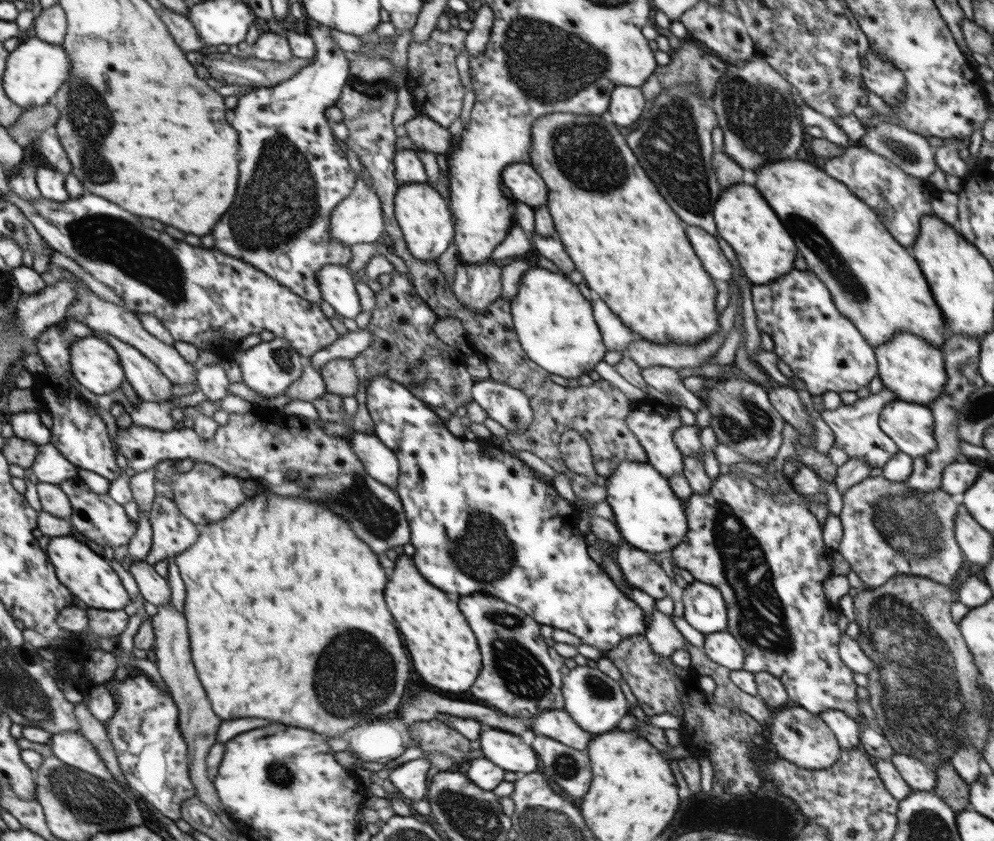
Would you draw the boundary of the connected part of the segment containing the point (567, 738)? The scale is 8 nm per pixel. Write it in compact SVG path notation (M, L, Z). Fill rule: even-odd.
M564 709L539 712L529 719L529 728L536 736L549 736L578 751L587 750L590 741L595 737L582 730Z

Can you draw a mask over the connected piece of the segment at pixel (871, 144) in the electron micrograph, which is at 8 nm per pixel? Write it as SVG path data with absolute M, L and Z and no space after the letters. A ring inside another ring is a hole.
M883 122L866 129L858 143L896 164L897 168L919 179L927 179L937 170L935 152L927 138Z

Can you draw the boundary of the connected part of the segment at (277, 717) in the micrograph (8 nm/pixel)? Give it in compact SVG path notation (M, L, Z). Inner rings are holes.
M275 492L248 497L247 502L244 502L226 519L201 526L198 540L184 552L175 555L172 560L179 568L185 584L184 614L194 668L196 668L196 674L200 676L199 680L202 680L204 691L210 698L213 711L223 721L236 720L236 718L266 718L266 720L288 724L288 726L308 728L326 737L346 737L346 733L352 726L376 720L380 715L388 714L400 706L406 682L410 678L410 658L400 640L396 622L384 602L384 588L388 582L386 570L380 566L380 560L370 550L370 546L364 544L364 540L360 540L356 534L352 534L352 528L346 524L346 520L332 514L322 504L304 502L304 499L300 502L300 498L296 496L278 496ZM328 646L334 646L334 650L324 652ZM358 646L366 654L372 654L368 650L374 650L374 654L384 654L384 656L360 656Z

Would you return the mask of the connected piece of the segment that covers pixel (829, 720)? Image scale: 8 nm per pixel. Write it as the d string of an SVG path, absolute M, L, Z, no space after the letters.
M825 710L819 714L819 717L834 733L841 750L865 752L859 739L862 725L857 720L850 718L845 712L837 710Z

